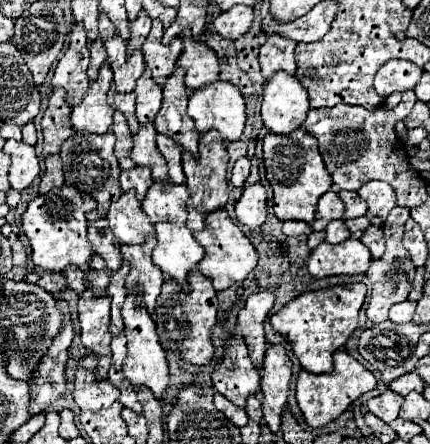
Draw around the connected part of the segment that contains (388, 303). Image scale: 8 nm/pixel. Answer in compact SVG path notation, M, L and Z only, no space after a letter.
M394 207L394 209L390 211L390 215L386 217L386 221L384 221L384 225L382 225L384 239L386 239L386 253L384 253L382 259L372 261L372 263L370 263L370 269L366 271L366 277L370 279L370 285L372 285L370 301L368 301L368 305L366 305L366 315L368 315L368 319L374 321L374 323L386 321L386 319L388 319L388 309L390 309L394 303L406 301L406 299L408 299L408 293L410 293L410 289L412 289L414 265L412 265L412 261L410 261L410 255L408 255L406 247L402 245L404 223L406 223L408 217L410 217L410 209Z

